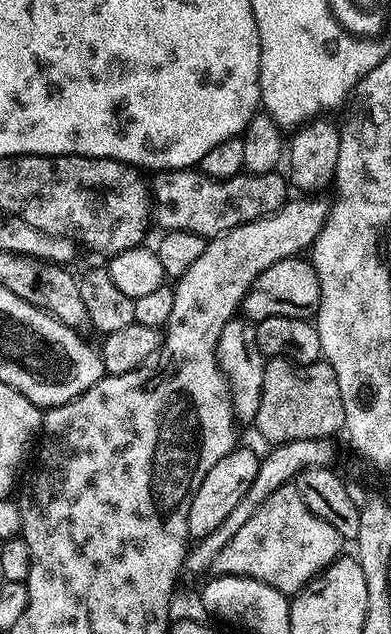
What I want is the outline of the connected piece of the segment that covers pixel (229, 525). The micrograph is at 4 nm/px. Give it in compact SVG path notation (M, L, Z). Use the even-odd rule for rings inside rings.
M334 438L330 439L306 439L305 441L289 441L288 443L277 443L270 448L271 452L260 458L259 468L257 469L257 477L253 477L253 485L249 485L249 489L245 489L245 497L241 497L241 501L237 501L237 505L231 512L229 517L225 517L225 521L221 521L221 525L217 529L213 529L213 533L209 533L205 538L198 540L188 550L185 560L186 570L191 571L207 571L211 566L213 557L217 555L229 543L233 541L233 537L240 531L241 525L245 525L245 521L249 521L249 517L255 515L255 510L261 506L266 499L273 493L277 493L277 489L288 486L298 475L305 469L313 469L314 467L330 467L336 461L335 459L335 442Z

